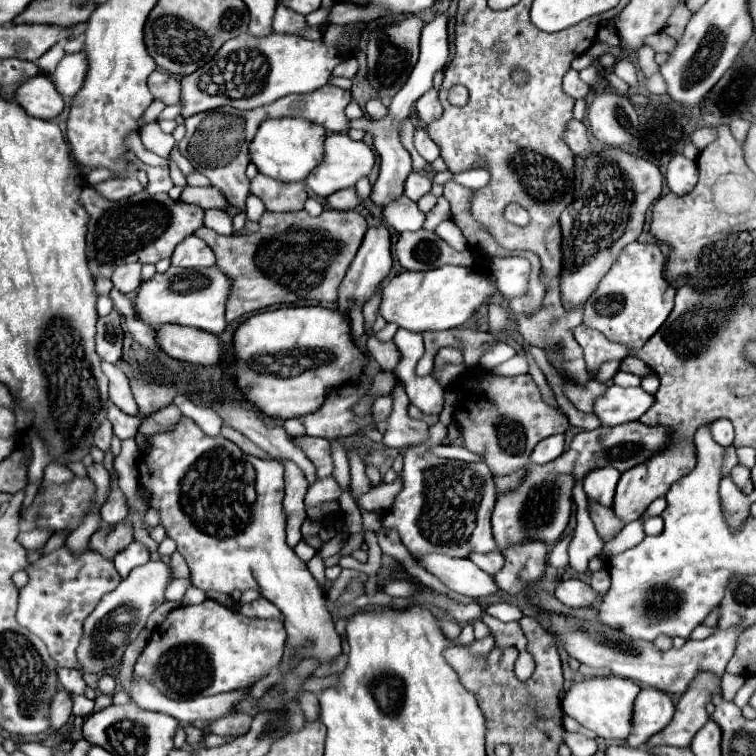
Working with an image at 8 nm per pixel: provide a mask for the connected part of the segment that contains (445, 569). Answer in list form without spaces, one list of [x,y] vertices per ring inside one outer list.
[[[430,553],[418,563],[456,593],[468,597],[486,597],[498,591],[494,577],[476,567],[470,559],[452,559],[448,555]]]

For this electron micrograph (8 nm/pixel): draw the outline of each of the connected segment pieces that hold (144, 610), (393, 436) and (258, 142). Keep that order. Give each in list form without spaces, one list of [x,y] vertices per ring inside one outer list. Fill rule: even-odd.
[[[152,563],[140,565],[132,569],[132,573],[122,579],[122,583],[106,593],[98,607],[88,615],[84,623],[84,637],[78,647],[78,661],[88,673],[102,673],[106,667],[112,667],[124,655],[124,649],[136,635],[144,629],[146,617],[164,603],[164,589],[172,581],[172,567],[170,563]]]
[[[396,383],[396,403],[392,407],[392,415],[388,417],[388,431],[384,435],[384,445],[386,447],[396,447],[396,449],[406,449],[412,445],[420,445],[428,439],[428,425],[420,419],[412,419],[406,413],[408,397],[402,387],[402,383]]]
[[[266,119],[252,139],[250,161],[258,167],[262,175],[274,177],[278,181],[304,181],[304,177],[322,161],[324,155],[326,131],[320,125],[314,125],[304,119]]]

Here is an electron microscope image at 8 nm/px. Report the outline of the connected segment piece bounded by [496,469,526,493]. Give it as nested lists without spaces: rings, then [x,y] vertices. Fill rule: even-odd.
[[[520,469],[512,475],[506,475],[506,477],[496,477],[496,485],[498,485],[498,493],[504,493],[508,489],[514,489],[518,483],[520,483],[520,477],[524,477],[526,469]]]

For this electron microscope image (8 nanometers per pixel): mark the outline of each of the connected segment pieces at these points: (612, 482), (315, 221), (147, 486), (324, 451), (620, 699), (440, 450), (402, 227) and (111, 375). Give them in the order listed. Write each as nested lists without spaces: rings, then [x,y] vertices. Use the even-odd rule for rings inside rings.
[[[604,467],[588,473],[584,479],[584,491],[588,501],[596,501],[598,505],[612,507],[618,479],[620,479],[620,471],[616,471],[614,467]]]
[[[304,209],[292,213],[266,211],[258,225],[258,231],[228,237],[208,227],[200,227],[194,233],[208,243],[216,255],[216,265],[234,281],[226,305],[226,321],[278,303],[336,301],[338,285],[366,233],[366,219],[358,211],[324,209],[318,217],[310,217]]]
[[[182,417],[180,423],[176,425],[176,429],[172,429],[168,433],[162,433],[162,435],[150,437],[150,443],[152,443],[152,449],[142,455],[140,467],[138,467],[140,485],[150,495],[150,507],[160,509],[160,523],[166,527],[166,535],[178,543],[178,551],[180,551],[180,555],[186,559],[186,563],[190,567],[192,583],[196,587],[204,589],[204,591],[220,591],[220,593],[226,593],[226,595],[230,595],[234,589],[240,589],[240,591],[258,589],[262,593],[262,597],[272,601],[284,615],[284,629],[286,629],[288,637],[286,637],[286,647],[284,647],[282,661],[288,661],[288,657],[292,657],[292,649],[300,649],[300,657],[302,659],[316,659],[318,665],[334,661],[342,653],[342,647],[340,647],[340,637],[338,637],[338,633],[334,629],[332,615],[326,609],[326,597],[324,597],[318,581],[310,575],[306,563],[300,561],[294,555],[294,551],[286,545],[286,533],[284,533],[284,529],[286,529],[286,513],[282,509],[282,497],[284,497],[284,467],[282,467],[282,463],[278,459],[258,459],[258,457],[252,457],[252,455],[240,455],[240,449],[232,441],[228,441],[224,437],[208,437],[208,435],[204,435],[200,431],[200,427],[194,421],[190,421],[188,417]]]
[[[302,437],[302,439],[294,439],[296,445],[306,453],[306,457],[316,465],[316,473],[318,479],[328,477],[334,471],[334,463],[332,463],[332,453],[330,453],[330,441],[322,439],[322,437]]]
[[[616,675],[590,677],[590,679],[576,681],[564,693],[562,709],[568,717],[576,719],[582,727],[594,731],[600,739],[624,739],[630,733],[632,703],[638,693],[640,693],[640,687],[634,681],[628,681],[624,677],[616,677]]]
[[[434,445],[430,448],[432,455],[446,459],[460,459],[460,461],[482,461],[482,457],[470,453],[462,445]]]
[[[402,195],[400,201],[396,199],[390,205],[386,205],[382,213],[384,213],[384,223],[388,227],[394,227],[400,233],[422,229],[424,219],[426,219],[426,215],[418,209],[418,205],[406,195]]]
[[[102,363],[102,371],[106,373],[106,377],[110,379],[110,401],[128,415],[138,415],[138,405],[132,397],[130,385],[128,385],[128,377],[112,363]]]

